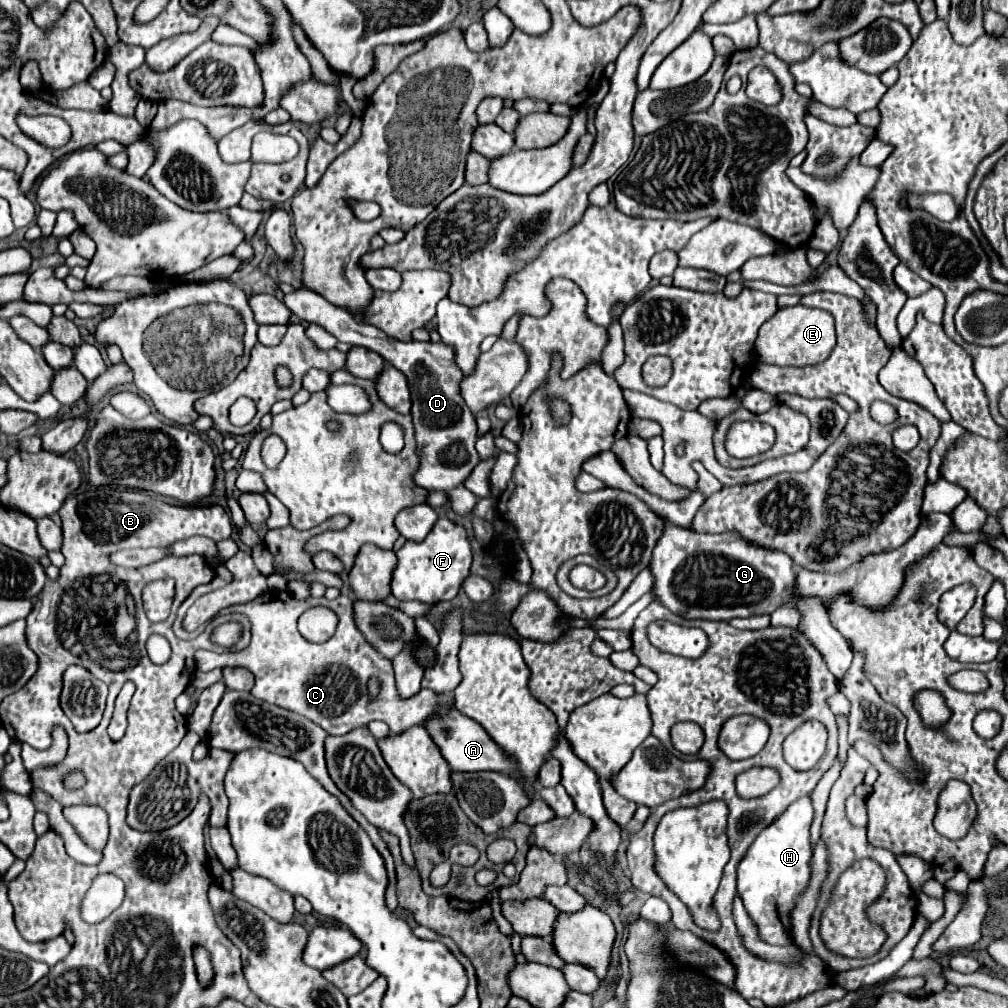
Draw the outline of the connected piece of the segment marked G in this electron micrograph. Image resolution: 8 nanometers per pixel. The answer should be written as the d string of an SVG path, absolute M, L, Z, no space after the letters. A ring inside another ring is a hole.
M666 521L664 535L658 541L650 573L654 577L652 595L654 601L670 609L672 613L684 617L684 619L714 619L714 621L730 621L734 617L752 617L752 615L764 615L772 613L778 605L790 599L792 589L792 571L794 563L784 551L766 549L762 545L746 541L738 533L722 533L722 535L700 535L690 529L678 527L670 521Z

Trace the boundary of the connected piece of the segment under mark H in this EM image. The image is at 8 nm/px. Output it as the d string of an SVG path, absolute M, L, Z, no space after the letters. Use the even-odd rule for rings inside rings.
M800 797L784 811L784 815L780 815L780 819L776 819L756 837L738 865L738 893L748 917L756 923L758 935L764 943L780 945L782 927L790 933L792 909L796 907L796 899L808 889L812 877L812 817L814 809L810 797Z

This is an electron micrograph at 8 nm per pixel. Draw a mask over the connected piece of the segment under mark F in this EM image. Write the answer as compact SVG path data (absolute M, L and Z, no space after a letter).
M438 519L424 541L406 541L406 545L396 551L396 557L398 567L392 575L392 595L400 601L414 599L428 605L454 599L464 579L470 575L472 565L472 549L466 529L450 519Z

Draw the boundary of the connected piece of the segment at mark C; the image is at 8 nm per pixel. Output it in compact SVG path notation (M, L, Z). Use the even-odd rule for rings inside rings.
M270 589L252 603L230 607L228 613L244 613L250 617L250 645L234 653L214 653L198 649L198 671L206 673L216 667L246 667L256 675L256 685L252 687L254 697L276 703L280 707L288 707L308 717L314 723L320 723L330 735L346 735L358 727L366 727L374 719L384 721L390 727L392 735L400 735L412 725L424 725L434 715L442 715L444 711L454 707L452 695L442 695L432 689L420 689L410 699L402 699L398 695L390 659L384 659L358 631L354 623L354 601L346 595L340 595L334 601L328 601L324 597L300 601L294 595L288 595L288 591ZM316 605L328 607L338 615L336 633L328 639L328 643L322 645L306 641L296 629L298 617L306 609ZM372 675L380 677L384 687L376 703L368 699L368 679Z

